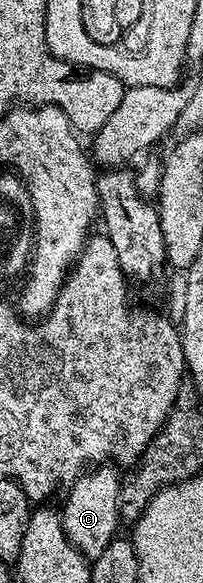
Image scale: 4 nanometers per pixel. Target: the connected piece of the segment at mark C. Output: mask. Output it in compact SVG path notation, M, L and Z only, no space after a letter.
M100 465L77 477L69 486L64 509L60 511L65 535L90 561L104 553L104 549L116 537L117 527L120 527L118 501L121 476L115 470L115 466Z

